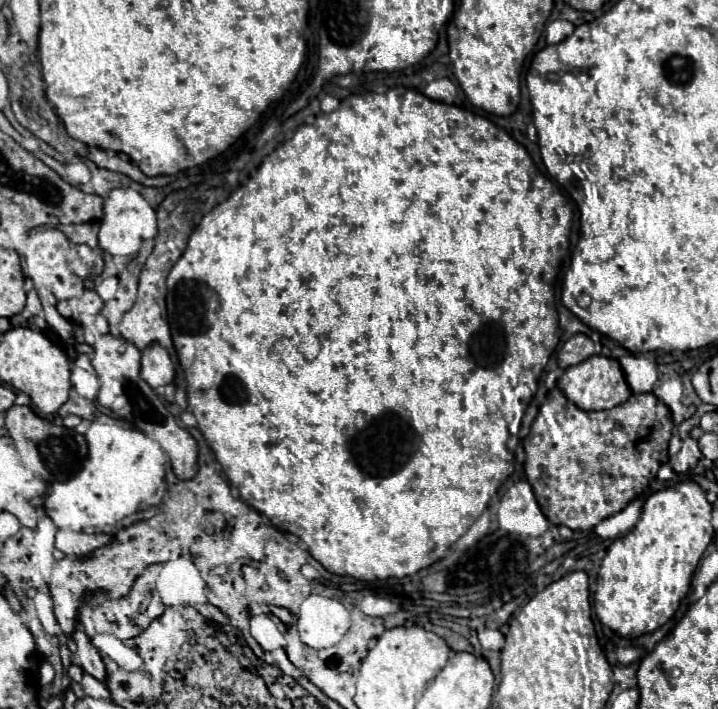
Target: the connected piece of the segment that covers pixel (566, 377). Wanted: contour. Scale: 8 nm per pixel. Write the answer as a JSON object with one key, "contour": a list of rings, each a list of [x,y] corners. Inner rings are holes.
{"contour":[[[593,355],[585,359],[583,363],[577,363],[573,367],[567,367],[561,379],[557,381],[557,387],[565,393],[569,401],[573,401],[577,407],[585,411],[599,411],[599,409],[613,409],[621,403],[625,403],[631,397],[629,385],[625,383],[625,375],[621,371],[621,365],[617,359]]]}

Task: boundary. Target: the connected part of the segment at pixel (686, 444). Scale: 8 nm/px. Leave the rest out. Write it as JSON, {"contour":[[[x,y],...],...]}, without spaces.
{"contour":[[[687,437],[683,439],[681,451],[669,459],[669,465],[673,467],[675,473],[687,473],[697,465],[699,459],[701,459],[701,451],[699,451],[698,441]]]}

